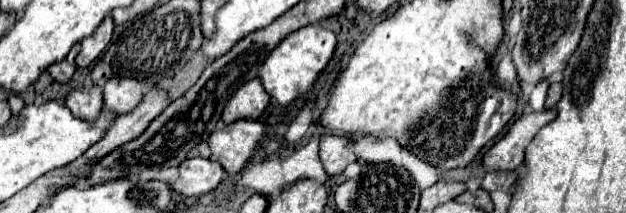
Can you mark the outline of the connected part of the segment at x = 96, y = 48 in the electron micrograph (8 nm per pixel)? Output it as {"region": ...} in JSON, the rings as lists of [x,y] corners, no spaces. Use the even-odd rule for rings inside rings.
{"region":[[[106,16],[102,20],[100,28],[96,28],[96,32],[92,36],[88,36],[88,38],[82,40],[82,50],[76,56],[76,64],[82,66],[82,68],[86,68],[96,58],[100,58],[102,52],[106,50],[106,46],[110,44],[110,40],[112,40],[112,30],[114,30],[114,22],[112,22],[110,16]]]}

